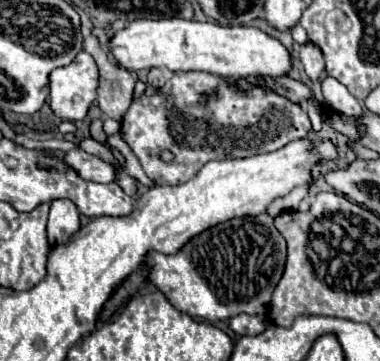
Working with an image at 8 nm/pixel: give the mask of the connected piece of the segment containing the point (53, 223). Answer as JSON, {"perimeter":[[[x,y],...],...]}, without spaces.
{"perimeter":[[[52,201],[48,217],[50,245],[66,243],[80,229],[80,213],[72,201]]]}

